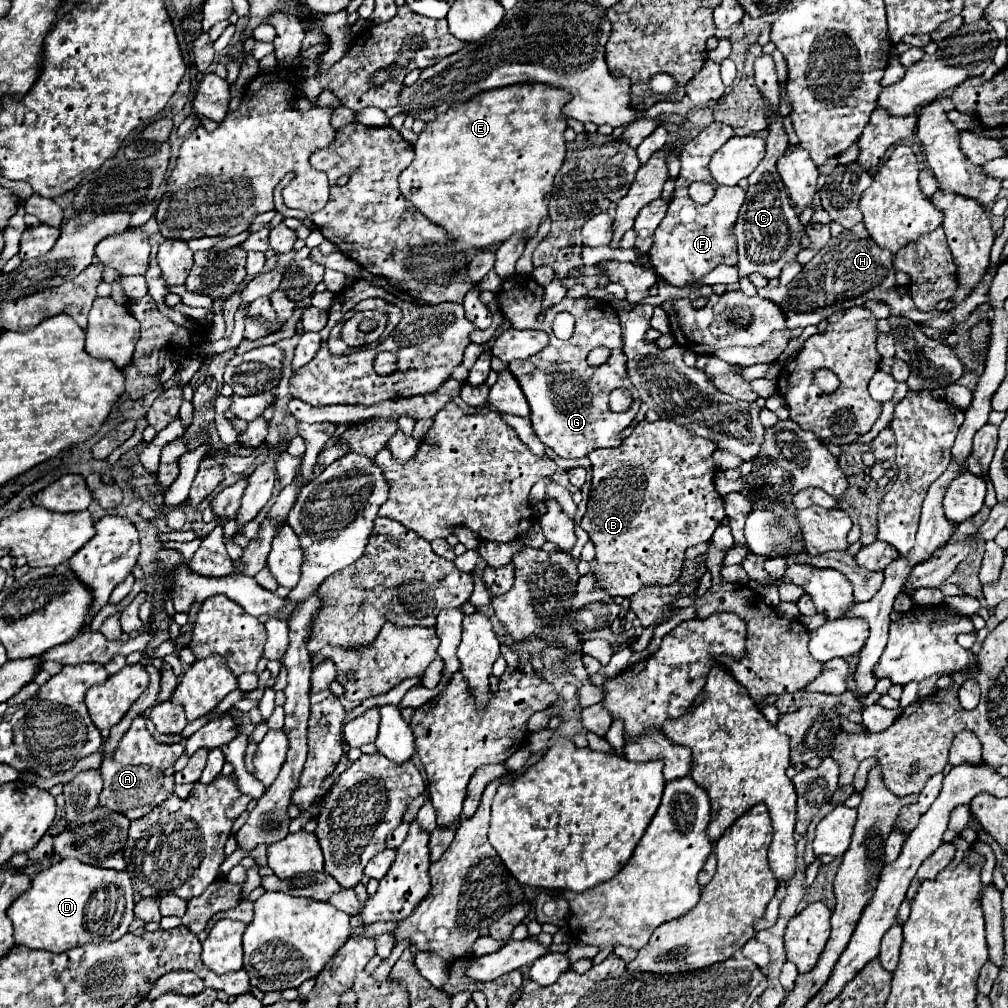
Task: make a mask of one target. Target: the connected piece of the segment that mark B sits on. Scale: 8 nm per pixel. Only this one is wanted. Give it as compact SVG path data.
M642 420L640 424L636 424L634 432L624 440L624 444L620 448L600 448L600 450L588 454L588 458L592 462L592 488L590 488L590 498L588 498L588 510L586 510L580 526L582 526L582 530L588 532L594 548L596 548L596 560L594 560L596 582L612 598L614 596L628 598L628 596L636 594L640 588L644 588L644 586L668 586L668 584L674 584L680 578L680 572L682 572L684 552L690 546L708 542L712 538L716 526L726 518L722 496L714 490L714 474L716 474L716 466L714 466L714 460L712 460L714 450L716 450L716 442L700 438L700 436L692 434L690 430L686 430L684 426L668 426L666 420L658 420L658 422Z

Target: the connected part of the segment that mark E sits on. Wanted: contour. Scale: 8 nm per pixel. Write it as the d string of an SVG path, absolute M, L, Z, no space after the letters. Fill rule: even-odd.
M536 82L536 84L512 84L506 88L496 88L492 92L480 92L478 96L472 96L472 100L460 100L456 102L452 108L448 108L448 112L436 116L436 120L426 122L424 130L420 132L418 142L414 144L416 150L416 160L410 164L410 168L406 168L400 174L400 190L402 194L432 222L440 224L442 228L446 228L450 232L452 238L462 240L466 244L472 244L476 248L486 248L492 242L504 242L506 238L510 238L512 234L526 234L528 238L532 238L542 222L542 218L548 216L548 202L552 198L552 190L554 190L554 176L560 170L562 162L564 162L564 154L566 154L566 140L564 140L564 130L568 128L566 124L566 116L562 114L562 108L566 102L570 102L570 94L566 90Z

